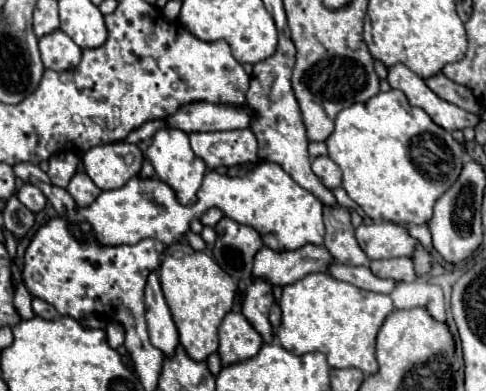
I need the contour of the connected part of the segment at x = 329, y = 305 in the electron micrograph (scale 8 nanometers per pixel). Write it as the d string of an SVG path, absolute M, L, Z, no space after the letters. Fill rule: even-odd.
M311 273L283 287L279 307L283 319L277 329L277 339L287 351L295 355L321 351L325 353L327 363L335 369L355 367L365 375L377 373L375 337L385 317L393 311L393 301L389 295L359 289L331 279L327 273Z

